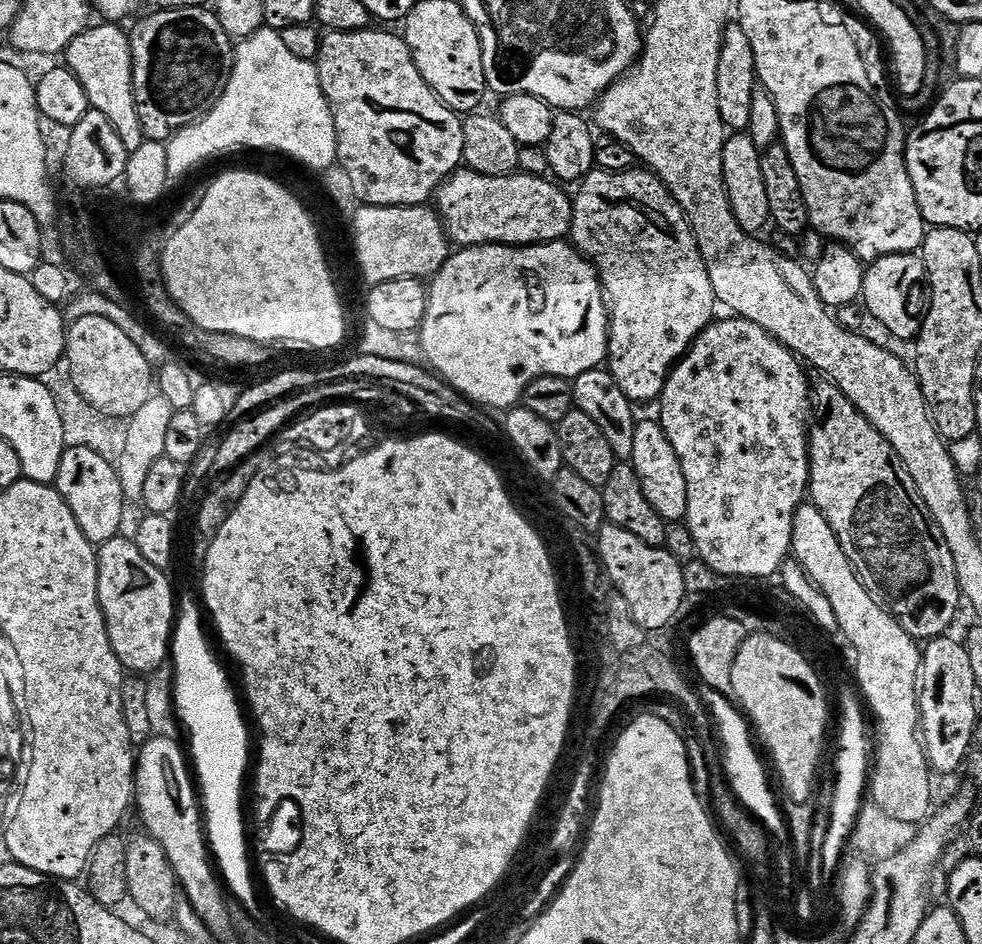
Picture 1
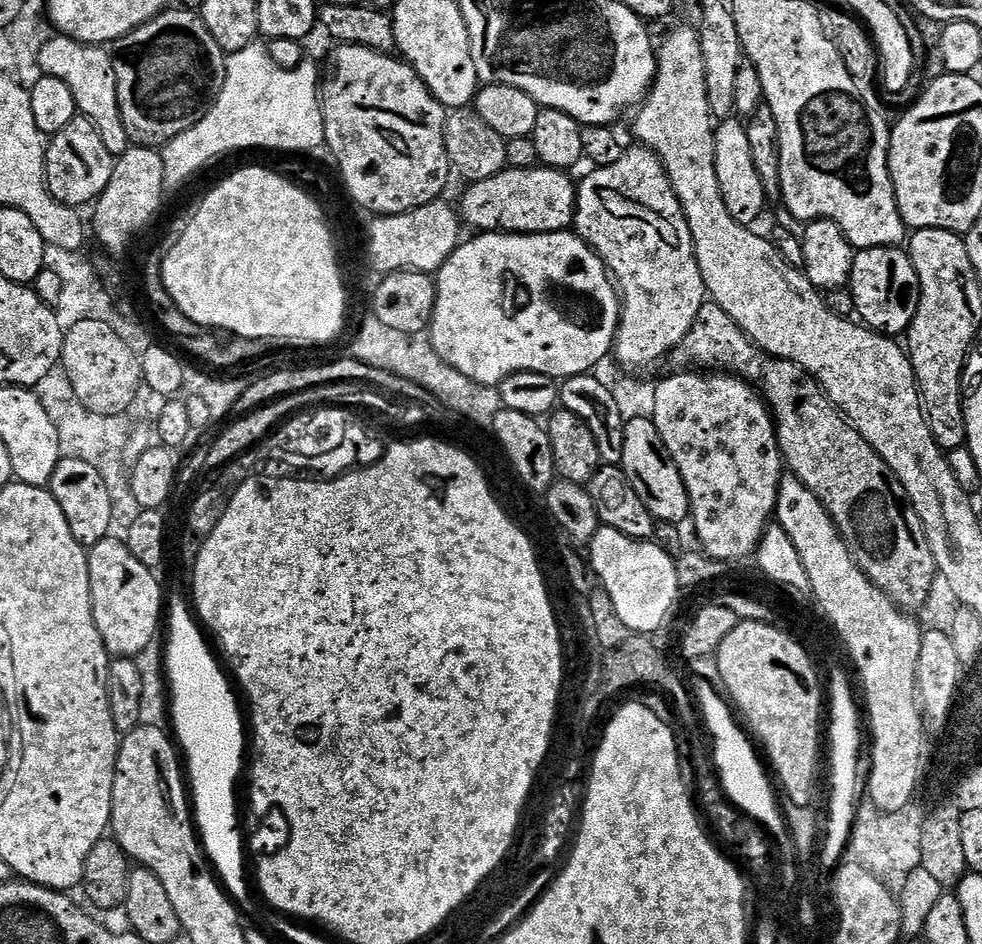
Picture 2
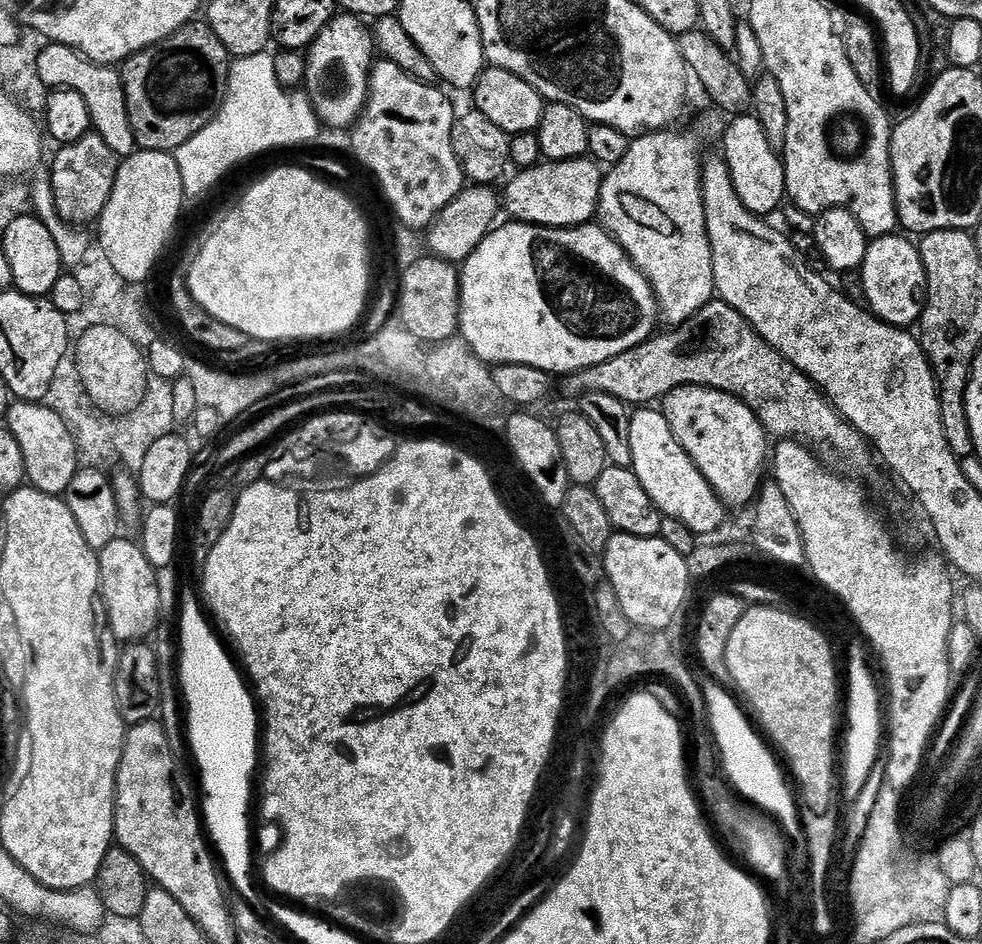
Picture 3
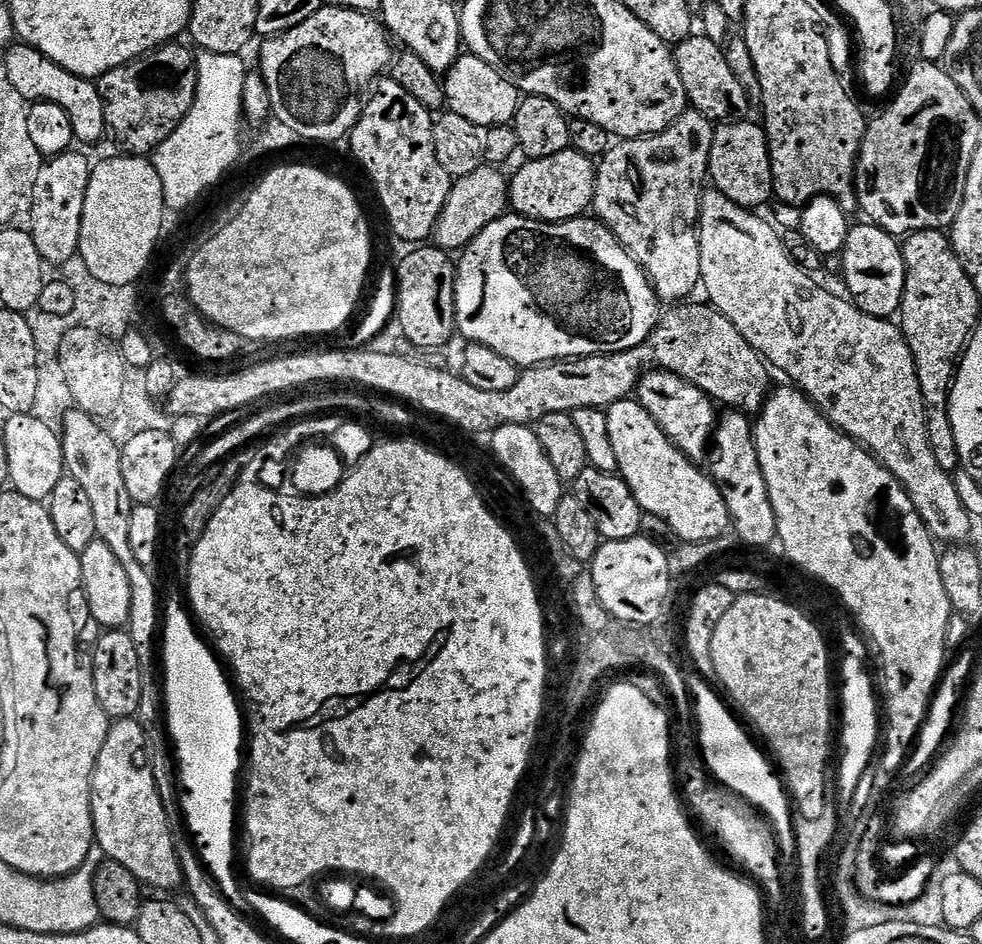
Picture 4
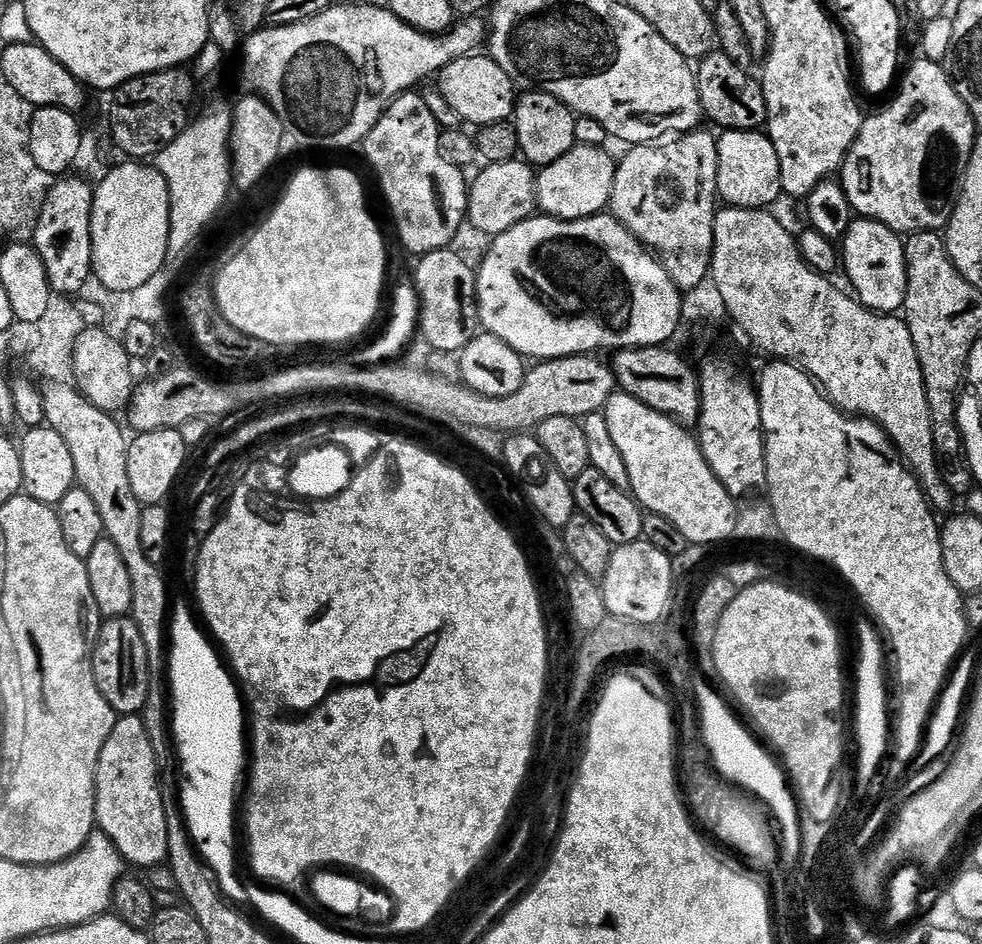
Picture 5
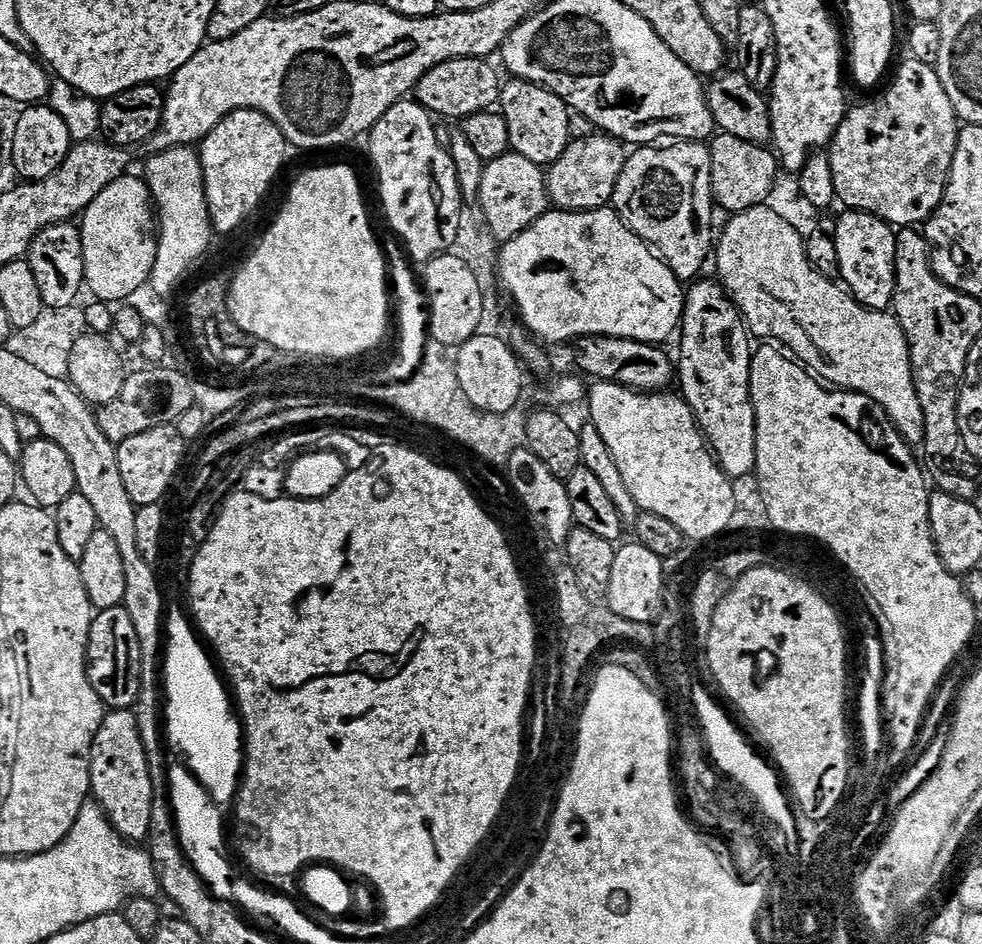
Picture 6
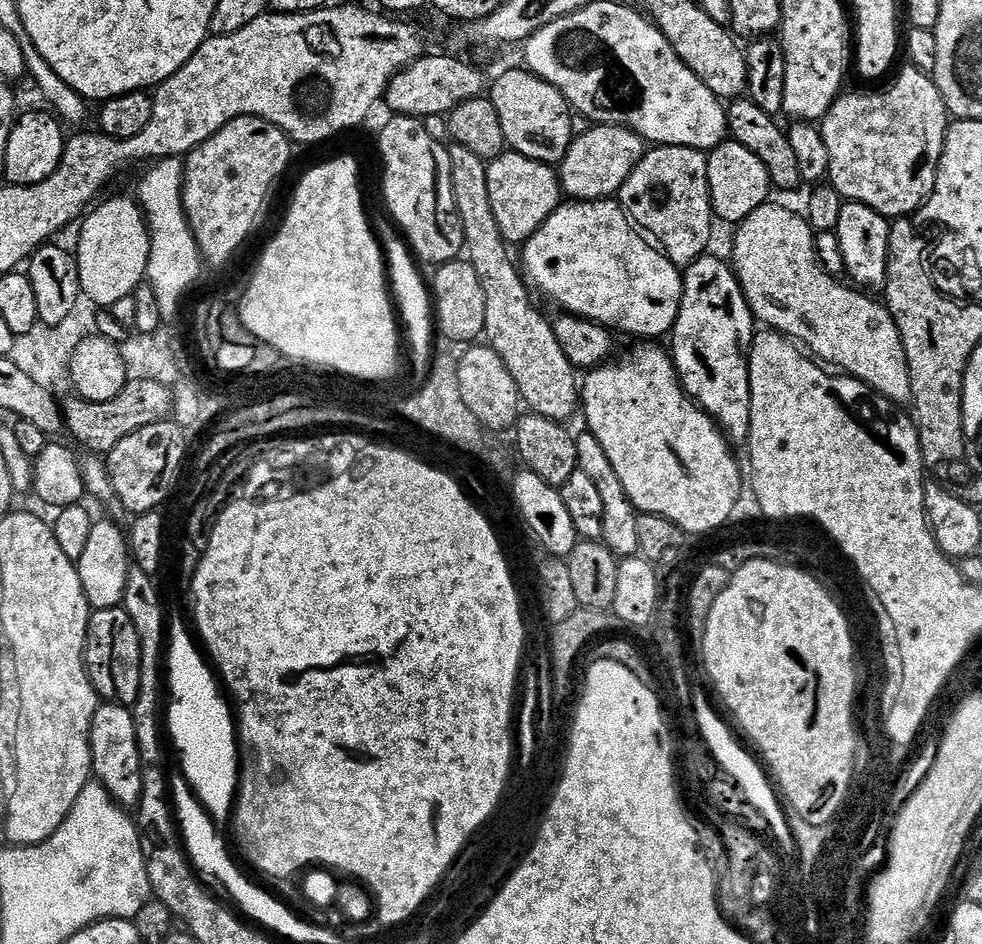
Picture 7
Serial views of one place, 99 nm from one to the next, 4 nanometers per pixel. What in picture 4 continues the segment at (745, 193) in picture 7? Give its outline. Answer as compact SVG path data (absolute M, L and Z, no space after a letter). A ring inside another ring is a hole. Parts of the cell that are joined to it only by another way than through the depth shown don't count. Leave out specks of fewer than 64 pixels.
M724 122L715 129L710 180L716 183L713 184L715 191L741 208L756 210L759 204L766 203L774 196L774 152L770 147L770 137L761 125L759 128L756 124L738 123L742 122Z

